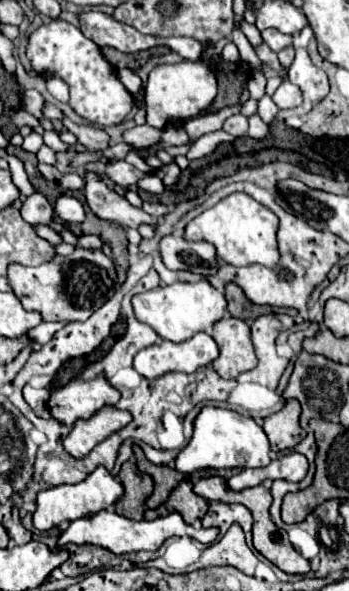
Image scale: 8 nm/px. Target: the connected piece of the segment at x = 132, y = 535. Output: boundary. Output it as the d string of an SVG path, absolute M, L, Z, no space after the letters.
M101 510L93 518L71 522L69 528L59 536L59 546L65 546L65 544L77 544L77 546L93 544L93 546L105 548L105 550L121 556L121 554L131 554L131 552L139 552L139 550L151 550L151 552L155 552L171 536L189 536L189 538L195 538L195 540L199 540L203 544L211 544L217 538L217 530L215 528L195 530L193 526L185 524L183 518L177 512L147 522L147 520L129 520L129 518L119 516L119 514L111 512L111 510Z

